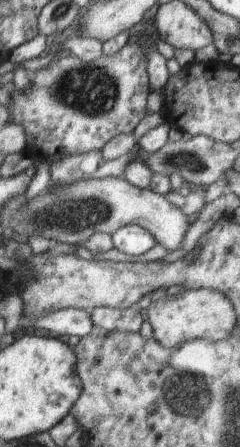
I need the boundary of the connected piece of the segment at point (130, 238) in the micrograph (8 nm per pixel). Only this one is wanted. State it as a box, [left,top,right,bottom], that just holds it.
[110,225,155,256]

